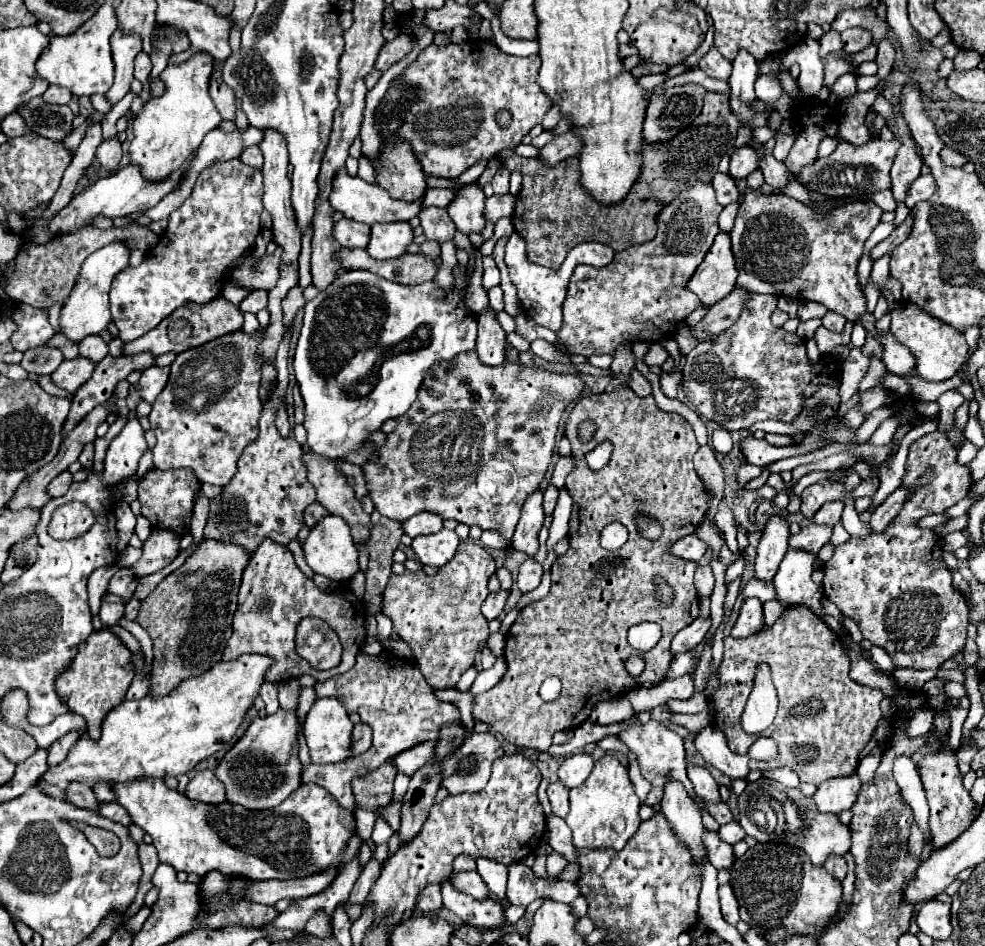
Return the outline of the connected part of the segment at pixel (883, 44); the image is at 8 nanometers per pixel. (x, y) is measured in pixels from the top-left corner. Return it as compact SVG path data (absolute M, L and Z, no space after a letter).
M883 38L883 40L877 44L877 48L879 48L877 58L875 58L875 62L877 62L877 66L879 66L879 72L877 72L877 74L883 78L883 76L887 76L887 74L891 72L893 64L895 64L895 58L897 58L897 50L895 50L895 46L891 44L889 38Z

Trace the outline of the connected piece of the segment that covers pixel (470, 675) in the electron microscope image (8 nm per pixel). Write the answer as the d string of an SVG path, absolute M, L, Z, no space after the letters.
M473 666L473 668L469 668L463 676L461 676L461 680L457 682L457 690L461 690L461 692L465 692L465 690L469 690L471 688L471 684L473 684L473 680L475 680L475 676L477 676L479 672L477 672L477 668Z

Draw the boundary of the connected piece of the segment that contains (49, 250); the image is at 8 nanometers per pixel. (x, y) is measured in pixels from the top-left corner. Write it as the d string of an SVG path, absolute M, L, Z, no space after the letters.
M131 224L127 228L111 228L111 230L99 230L99 228L77 230L75 234L55 236L47 244L33 244L33 242L23 244L19 254L17 254L17 272L7 286L7 294L11 298L19 300L19 302L29 304L29 306L49 310L55 302L65 302L67 300L67 296L71 292L71 286L75 284L81 262L91 252L95 252L97 248L103 248L105 244L111 244L111 242L117 242L117 240L127 240L131 248L139 248L143 252L157 246L157 242L159 242L157 234L151 232L149 228Z

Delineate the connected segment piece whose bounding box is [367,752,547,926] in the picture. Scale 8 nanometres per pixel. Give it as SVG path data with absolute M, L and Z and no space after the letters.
M523 752L503 754L495 760L491 780L481 792L447 796L441 804L433 804L423 830L387 860L371 890L367 904L375 906L375 924L385 914L391 914L387 926L399 922L405 912L409 914L425 886L449 880L453 860L459 854L467 854L473 860L489 858L507 866L533 854L547 830L547 818L537 798L539 780L539 768Z

